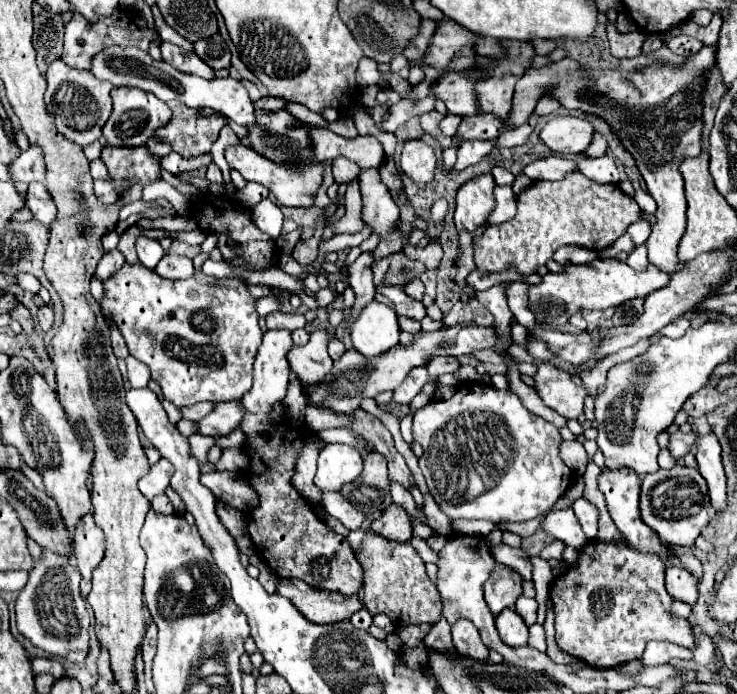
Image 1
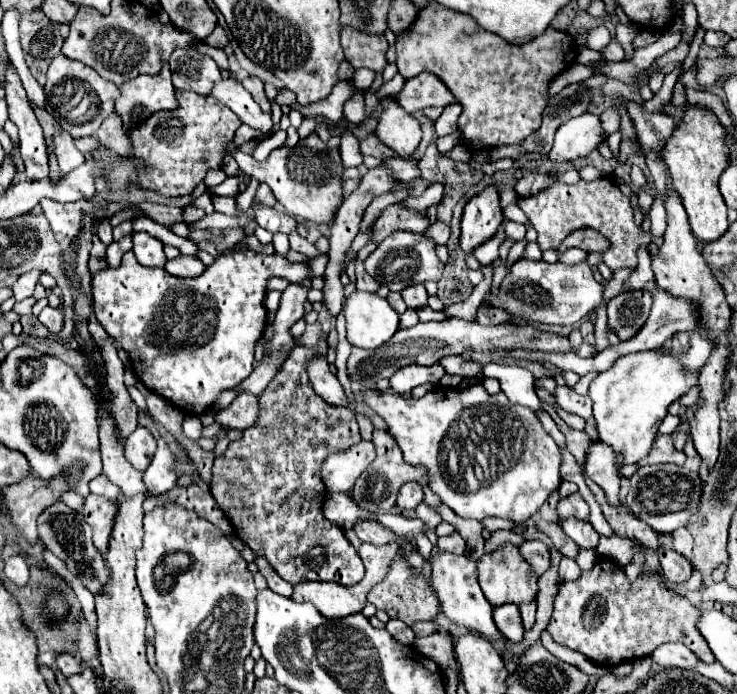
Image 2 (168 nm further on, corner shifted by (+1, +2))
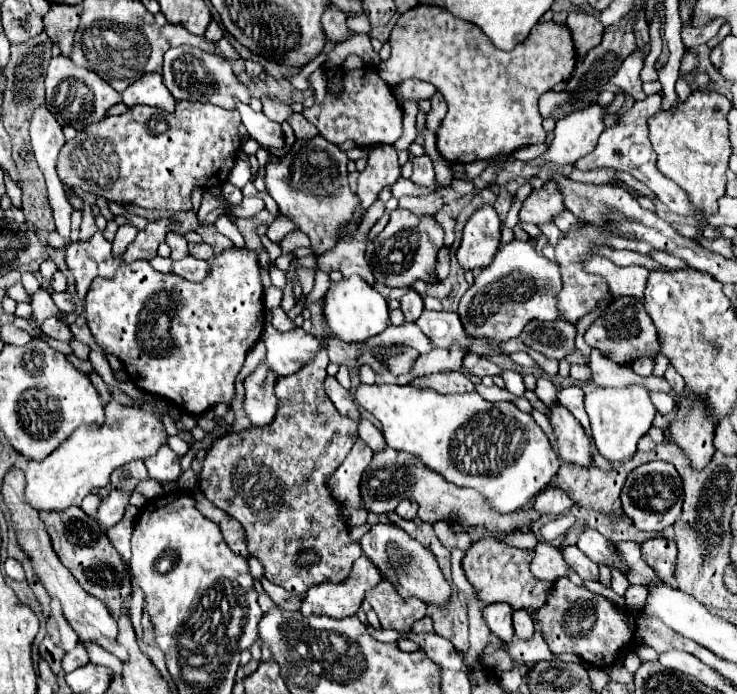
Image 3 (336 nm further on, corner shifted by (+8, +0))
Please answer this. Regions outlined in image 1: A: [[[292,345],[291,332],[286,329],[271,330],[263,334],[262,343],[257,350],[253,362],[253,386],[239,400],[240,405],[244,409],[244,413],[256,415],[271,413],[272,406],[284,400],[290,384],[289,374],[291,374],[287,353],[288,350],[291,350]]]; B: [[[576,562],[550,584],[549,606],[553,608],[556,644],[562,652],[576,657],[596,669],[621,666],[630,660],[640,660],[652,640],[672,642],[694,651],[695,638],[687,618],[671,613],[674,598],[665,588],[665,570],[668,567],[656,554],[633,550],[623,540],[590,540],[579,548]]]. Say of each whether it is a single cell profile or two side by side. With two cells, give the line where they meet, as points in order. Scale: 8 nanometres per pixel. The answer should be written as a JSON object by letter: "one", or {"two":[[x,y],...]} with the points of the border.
{"A":"one","B":"one"}

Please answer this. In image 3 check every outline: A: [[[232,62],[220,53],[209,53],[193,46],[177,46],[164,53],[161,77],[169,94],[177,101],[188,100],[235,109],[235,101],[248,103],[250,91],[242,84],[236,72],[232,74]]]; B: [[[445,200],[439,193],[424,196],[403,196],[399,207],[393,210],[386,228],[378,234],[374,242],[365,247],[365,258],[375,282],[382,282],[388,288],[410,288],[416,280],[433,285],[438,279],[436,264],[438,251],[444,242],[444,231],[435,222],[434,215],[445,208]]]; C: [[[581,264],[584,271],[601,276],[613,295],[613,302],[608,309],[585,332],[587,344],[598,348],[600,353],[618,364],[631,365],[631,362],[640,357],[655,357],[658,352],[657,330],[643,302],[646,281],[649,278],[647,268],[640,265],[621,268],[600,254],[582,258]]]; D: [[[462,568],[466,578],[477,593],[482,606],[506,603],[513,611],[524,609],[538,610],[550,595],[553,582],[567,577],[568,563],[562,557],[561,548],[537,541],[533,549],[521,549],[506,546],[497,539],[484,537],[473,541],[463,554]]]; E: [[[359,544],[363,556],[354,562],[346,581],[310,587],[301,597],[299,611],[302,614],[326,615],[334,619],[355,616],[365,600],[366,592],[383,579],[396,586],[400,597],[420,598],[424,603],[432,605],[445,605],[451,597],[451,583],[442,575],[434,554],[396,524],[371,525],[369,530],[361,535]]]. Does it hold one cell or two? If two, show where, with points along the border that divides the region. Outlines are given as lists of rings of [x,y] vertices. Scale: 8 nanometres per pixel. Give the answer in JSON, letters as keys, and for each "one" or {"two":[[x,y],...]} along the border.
{"A":"one","B":{"two":[[399,208],[406,209],[417,216],[433,215]]},"C":{"two":[[642,297],[617,295],[613,298]]},"D":{"two":[[533,549],[532,558],[528,566],[529,571],[538,580],[552,583]]},"E":{"two":[[363,555],[371,561],[383,578]]}}

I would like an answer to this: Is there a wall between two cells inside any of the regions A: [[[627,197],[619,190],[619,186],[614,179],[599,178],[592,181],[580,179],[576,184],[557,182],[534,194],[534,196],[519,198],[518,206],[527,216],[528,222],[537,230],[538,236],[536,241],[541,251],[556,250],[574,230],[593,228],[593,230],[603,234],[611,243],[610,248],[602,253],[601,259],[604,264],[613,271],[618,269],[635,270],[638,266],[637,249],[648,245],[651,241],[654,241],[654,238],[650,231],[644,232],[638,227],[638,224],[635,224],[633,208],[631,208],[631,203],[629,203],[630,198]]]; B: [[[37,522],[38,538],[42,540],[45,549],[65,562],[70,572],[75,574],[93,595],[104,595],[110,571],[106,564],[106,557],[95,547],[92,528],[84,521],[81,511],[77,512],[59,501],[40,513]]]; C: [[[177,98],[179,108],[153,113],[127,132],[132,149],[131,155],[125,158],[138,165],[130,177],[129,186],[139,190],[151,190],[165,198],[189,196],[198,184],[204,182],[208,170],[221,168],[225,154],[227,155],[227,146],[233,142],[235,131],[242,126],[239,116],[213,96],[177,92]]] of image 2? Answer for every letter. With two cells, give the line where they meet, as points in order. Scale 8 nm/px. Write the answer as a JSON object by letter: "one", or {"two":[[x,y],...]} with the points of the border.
{"A":"one","B":"one","C":"one"}

